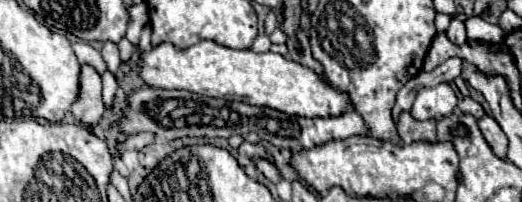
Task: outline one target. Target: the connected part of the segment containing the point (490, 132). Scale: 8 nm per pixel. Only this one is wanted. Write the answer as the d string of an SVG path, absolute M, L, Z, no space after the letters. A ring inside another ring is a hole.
M484 115L478 119L478 127L486 139L486 143L492 147L492 151L500 157L500 159L506 159L506 135L504 131L498 127L498 123L490 117L490 115Z

